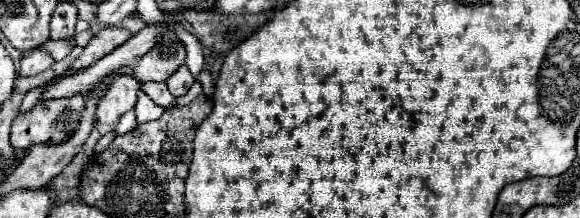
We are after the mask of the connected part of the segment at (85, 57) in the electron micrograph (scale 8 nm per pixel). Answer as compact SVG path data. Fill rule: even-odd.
M103 28L99 30L91 40L89 44L83 48L83 52L73 60L73 64L69 66L69 74L77 74L79 70L85 70L89 66L93 66L93 62L101 60L105 54L113 52L117 46L125 44L129 38L129 32L127 30L121 30L121 28Z

